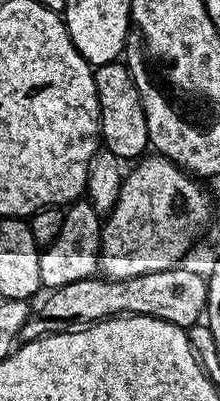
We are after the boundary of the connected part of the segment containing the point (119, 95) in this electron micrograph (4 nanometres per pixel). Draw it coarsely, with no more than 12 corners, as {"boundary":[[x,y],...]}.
{"boundary":[[127,63],[97,64],[100,139],[122,162],[150,148]]}

